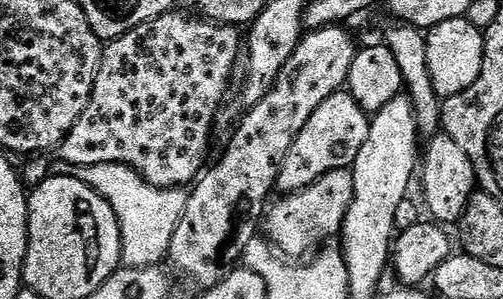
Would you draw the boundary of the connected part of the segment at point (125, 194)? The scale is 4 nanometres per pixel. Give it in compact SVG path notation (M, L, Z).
M55 161L49 164L48 171L50 175L63 175L76 181L84 181L100 197L104 197L108 205L112 205L122 234L122 263L125 266L157 267L169 256L172 233L176 233L184 217L187 196L185 190L176 187L153 187L139 171L119 163L85 167Z

